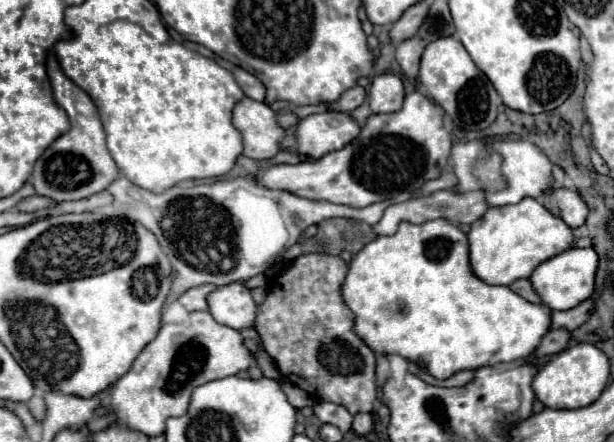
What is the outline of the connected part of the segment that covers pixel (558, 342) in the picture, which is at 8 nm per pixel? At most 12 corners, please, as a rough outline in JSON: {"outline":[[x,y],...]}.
{"outline":[[549,330],[533,358],[565,350],[567,330]]}

